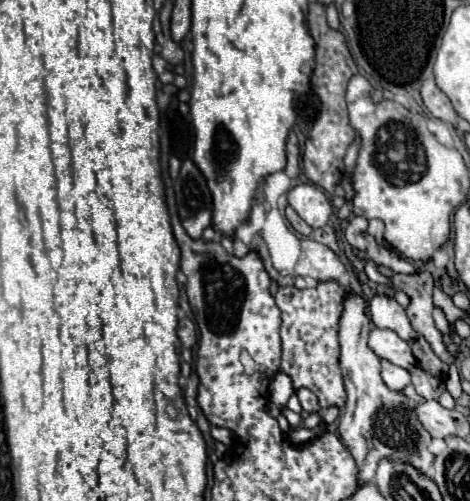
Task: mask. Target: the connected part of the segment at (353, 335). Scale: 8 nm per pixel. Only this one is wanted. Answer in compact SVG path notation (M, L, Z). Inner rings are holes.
M350 294L344 302L344 312L342 312L342 320L340 320L340 368L342 368L342 376L344 376L344 386L346 386L346 394L348 394L348 402L344 406L344 414L340 416L340 438L346 444L346 448L352 452L356 466L358 466L358 482L370 482L374 480L374 472L378 468L378 462L382 458L388 460L406 460L406 464L414 464L414 468L418 468L418 472L422 472L424 476L430 476L430 468L434 462L432 452L428 450L430 446L430 434L426 432L426 428L422 428L422 422L418 420L418 414L414 412L416 404L406 398L402 392L390 390L382 376L380 376L380 358L368 348L368 332L370 332L370 318L366 316L366 302L362 298L358 298L356 294Z

